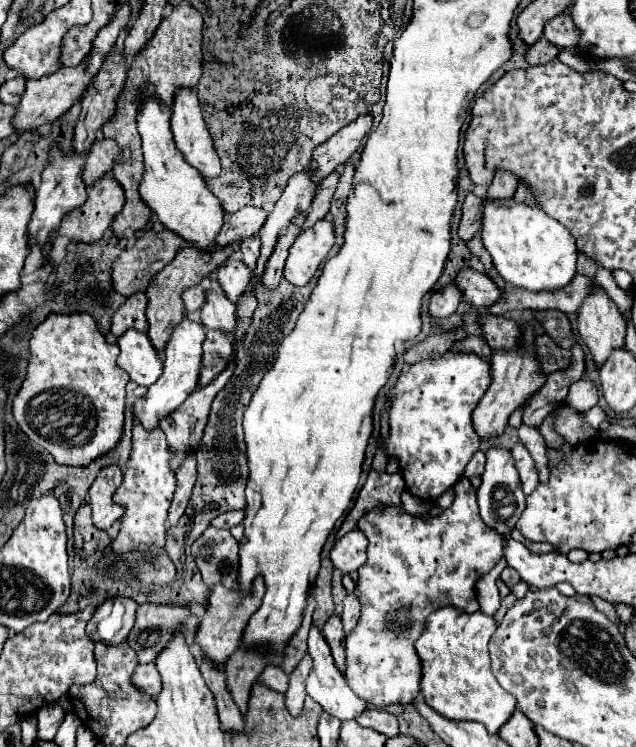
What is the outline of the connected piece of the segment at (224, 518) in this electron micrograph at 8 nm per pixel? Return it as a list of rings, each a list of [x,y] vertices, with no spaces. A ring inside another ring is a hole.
[[[239,510],[239,512],[225,512],[225,514],[217,516],[217,518],[213,520],[213,524],[211,524],[211,526],[215,526],[215,528],[225,528],[225,530],[231,530],[233,526],[241,524],[241,522],[243,522],[243,518],[245,518],[245,512],[243,512],[243,510]]]

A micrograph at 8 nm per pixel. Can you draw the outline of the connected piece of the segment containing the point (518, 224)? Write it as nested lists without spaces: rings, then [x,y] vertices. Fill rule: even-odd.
[[[485,200],[481,238],[493,258],[499,276],[519,288],[533,292],[555,292],[571,284],[577,274],[577,246],[571,232],[541,212],[537,206],[525,206],[511,200]]]

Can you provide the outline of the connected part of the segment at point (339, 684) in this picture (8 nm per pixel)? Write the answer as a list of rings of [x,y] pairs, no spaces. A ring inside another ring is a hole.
[[[311,628],[309,632],[309,654],[313,656],[313,670],[309,672],[307,680],[305,680],[305,688],[307,688],[307,694],[333,718],[339,718],[341,722],[345,720],[355,720],[357,716],[361,716],[365,710],[367,710],[367,702],[363,698],[359,698],[353,690],[347,688],[345,684],[345,678],[343,674],[335,668],[333,664],[333,656],[331,656],[331,650],[329,650],[329,644],[325,642],[323,634],[319,628]]]

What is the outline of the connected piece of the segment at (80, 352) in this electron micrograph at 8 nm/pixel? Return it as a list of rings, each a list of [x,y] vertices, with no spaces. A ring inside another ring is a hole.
[[[51,312],[41,322],[29,340],[29,364],[25,380],[13,400],[13,416],[17,426],[37,444],[41,444],[57,464],[85,466],[93,458],[105,456],[113,450],[123,434],[123,412],[129,376],[117,368],[117,344],[109,344],[99,332],[95,320],[81,314],[55,314]]]

